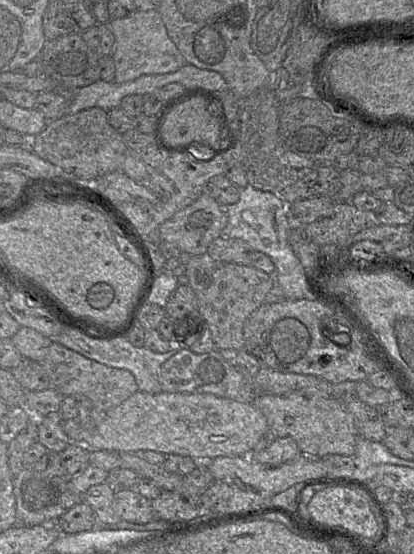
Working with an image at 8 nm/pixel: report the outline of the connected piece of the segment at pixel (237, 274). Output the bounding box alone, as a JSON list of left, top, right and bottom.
[197,262,274,351]

